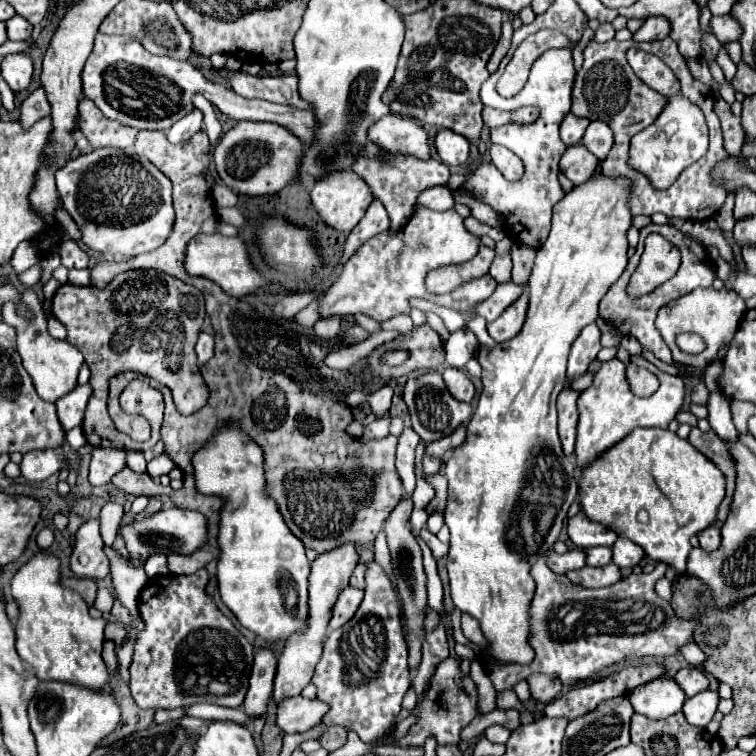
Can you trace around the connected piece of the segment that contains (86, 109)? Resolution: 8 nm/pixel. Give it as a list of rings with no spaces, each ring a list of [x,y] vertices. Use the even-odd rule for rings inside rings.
[[[82,98],[78,110],[80,110],[80,130],[88,138],[92,148],[114,146],[124,150],[134,146],[138,130],[122,126],[120,122],[112,122],[110,118],[104,118],[104,114],[96,110],[96,104],[90,98]]]

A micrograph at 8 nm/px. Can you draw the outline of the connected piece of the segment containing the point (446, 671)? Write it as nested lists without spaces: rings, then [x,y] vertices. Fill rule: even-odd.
[[[448,656],[442,664],[438,664],[436,674],[430,682],[430,688],[424,696],[424,702],[416,706],[412,714],[418,716],[418,722],[410,728],[410,732],[398,742],[398,746],[422,746],[424,740],[432,734],[436,736],[438,744],[458,744],[460,742],[460,730],[478,716],[476,710],[478,702],[478,692],[474,688],[474,682],[470,678],[462,678],[460,674],[460,664],[456,656]],[[466,688],[466,690],[464,690]]]

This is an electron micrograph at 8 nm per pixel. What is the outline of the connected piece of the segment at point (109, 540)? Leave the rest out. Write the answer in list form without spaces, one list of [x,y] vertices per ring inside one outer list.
[[[108,502],[102,512],[100,512],[100,524],[102,524],[102,540],[106,546],[112,546],[114,544],[114,538],[116,538],[116,532],[118,532],[118,522],[122,520],[124,516],[124,510],[120,504],[114,504],[114,502]]]

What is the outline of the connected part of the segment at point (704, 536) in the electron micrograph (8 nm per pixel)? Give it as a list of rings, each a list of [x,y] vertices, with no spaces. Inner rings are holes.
[[[710,526],[706,530],[702,530],[698,534],[698,540],[700,540],[700,548],[706,550],[706,552],[714,552],[720,548],[720,528],[718,526]]]

